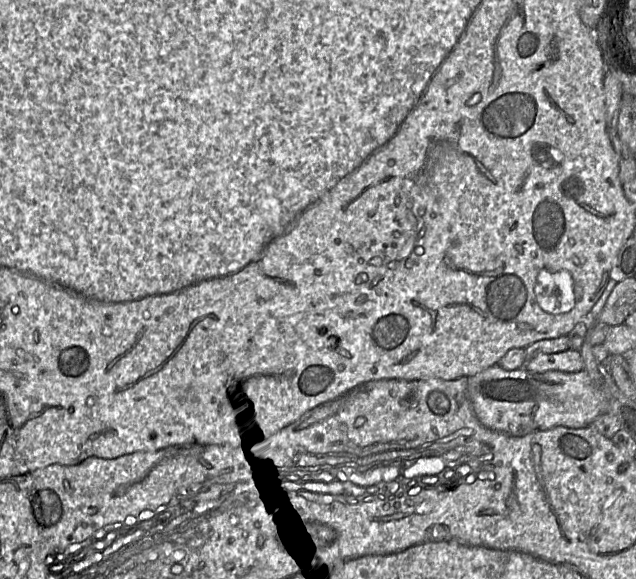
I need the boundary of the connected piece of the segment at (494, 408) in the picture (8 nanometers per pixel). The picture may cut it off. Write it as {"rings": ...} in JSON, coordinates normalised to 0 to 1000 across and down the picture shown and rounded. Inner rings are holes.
{"rings":[[[778,630],[737,651],[734,670],[753,729],[770,743],[802,753],[822,753],[876,736],[918,739],[950,713],[950,684],[920,637],[899,644],[877,639],[836,644],[824,632],[797,641]]]}

